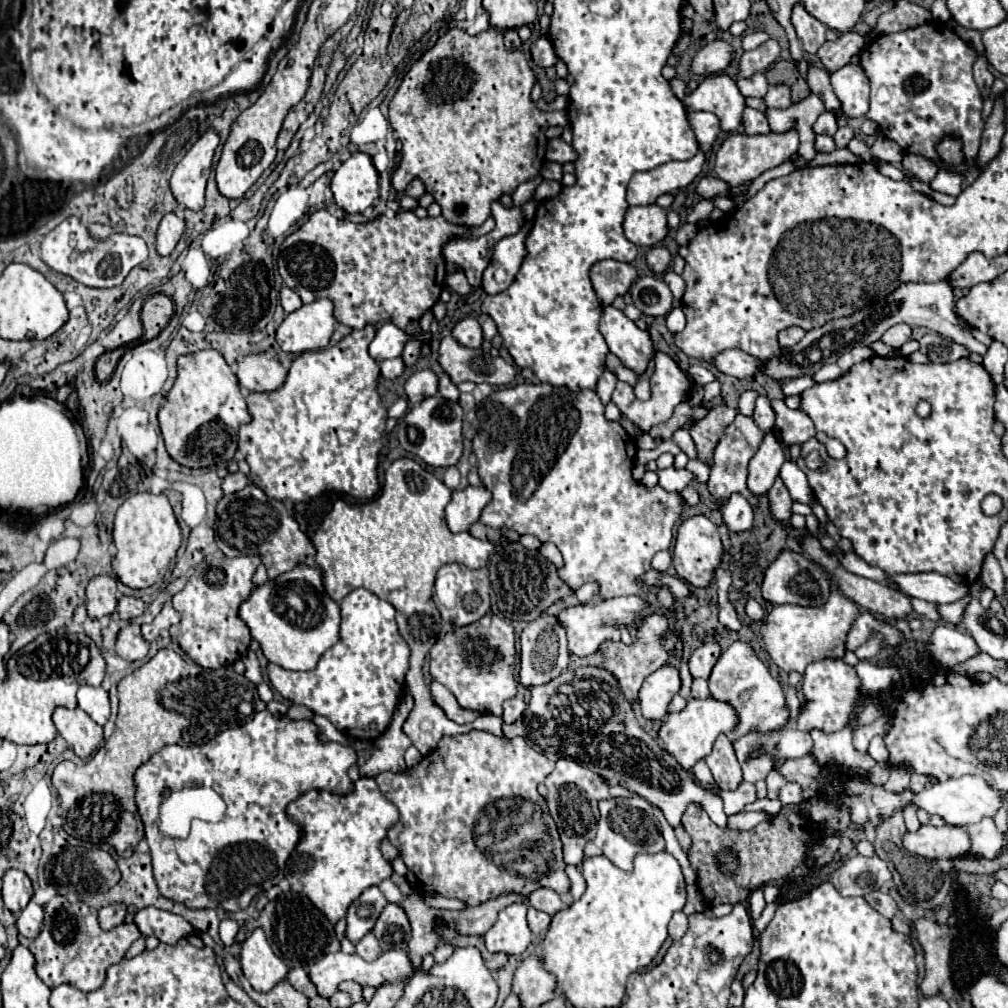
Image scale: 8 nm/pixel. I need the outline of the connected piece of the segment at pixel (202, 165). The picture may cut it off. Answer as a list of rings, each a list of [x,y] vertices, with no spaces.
[[[214,130],[202,134],[202,138],[176,164],[174,174],[170,178],[170,190],[174,198],[192,212],[204,208],[204,188],[210,176],[212,158],[218,142],[220,138]]]

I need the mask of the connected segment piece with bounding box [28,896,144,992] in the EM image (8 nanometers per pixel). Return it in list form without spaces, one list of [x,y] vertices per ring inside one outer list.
[[[54,896],[44,906],[42,930],[34,940],[30,940],[28,948],[36,960],[36,974],[50,990],[60,984],[70,984],[78,990],[92,992],[104,984],[108,966],[118,964],[138,938],[144,938],[144,934],[134,922],[122,922],[112,930],[102,930],[98,916],[84,902],[72,904],[64,896]]]

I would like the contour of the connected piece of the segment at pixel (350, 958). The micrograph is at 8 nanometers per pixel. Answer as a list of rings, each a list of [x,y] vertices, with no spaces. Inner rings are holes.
[[[340,950],[340,952],[332,952],[332,954],[322,956],[316,964],[312,964],[308,968],[308,974],[310,974],[310,980],[318,988],[318,994],[324,996],[324,998],[330,998],[336,992],[338,984],[344,982],[344,980],[354,980],[362,986],[374,986],[374,988],[382,986],[382,982],[394,982],[394,978],[402,978],[402,974],[410,974],[410,960],[406,958],[406,952],[402,952],[402,950],[382,952],[372,962],[360,958],[358,954],[344,954]]]

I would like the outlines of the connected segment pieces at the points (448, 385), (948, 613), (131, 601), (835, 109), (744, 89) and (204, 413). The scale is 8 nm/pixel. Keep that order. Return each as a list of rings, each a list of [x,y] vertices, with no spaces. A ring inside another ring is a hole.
[[[440,372],[440,386],[438,386],[438,394],[444,396],[446,400],[458,400],[460,396],[460,390],[456,388],[456,384],[450,380],[448,374]]]
[[[968,590],[966,596],[960,598],[958,602],[950,602],[950,604],[942,604],[942,606],[938,606],[938,610],[942,610],[942,616],[944,616],[950,624],[962,626],[964,612],[966,612],[966,606],[968,606],[970,602],[972,602],[972,590]]]
[[[122,596],[118,600],[118,606],[116,606],[116,612],[120,614],[122,620],[138,618],[138,616],[142,616],[144,610],[146,610],[146,604],[140,598],[134,598],[134,596]]]
[[[814,66],[814,68],[808,72],[808,86],[810,86],[810,90],[824,102],[824,106],[826,106],[828,112],[832,112],[832,114],[842,114],[842,104],[840,104],[840,100],[836,98],[834,90],[832,90],[832,86],[830,86],[828,74],[826,74],[822,68],[816,68],[816,66]]]
[[[754,74],[752,78],[746,78],[738,84],[744,98],[764,98],[768,94],[768,82],[764,74]]]
[[[208,348],[178,358],[178,376],[172,390],[166,396],[166,404],[158,412],[158,420],[166,442],[166,450],[178,464],[188,468],[210,468],[226,464],[234,458],[234,452],[238,448],[238,426],[242,422],[252,422],[252,416],[246,408],[246,400],[240,392],[236,374],[230,370],[220,352]]]

